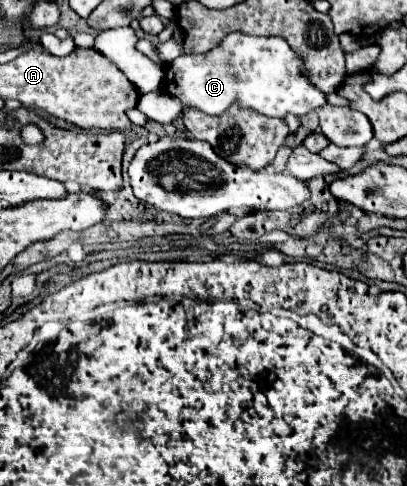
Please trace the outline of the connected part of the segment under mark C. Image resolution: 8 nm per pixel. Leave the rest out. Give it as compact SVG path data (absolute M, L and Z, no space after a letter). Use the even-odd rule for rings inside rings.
M228 34L222 44L206 54L182 54L172 64L170 92L180 98L182 110L198 108L210 116L222 116L226 108L238 104L264 116L284 118L286 114L304 116L326 104L326 94L314 88L304 74L304 60L280 36Z

